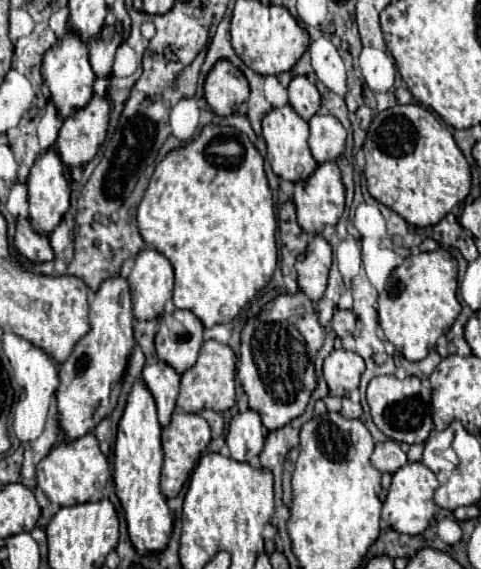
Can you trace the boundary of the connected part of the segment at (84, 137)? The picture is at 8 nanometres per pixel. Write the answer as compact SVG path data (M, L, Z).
M94 95L76 115L68 117L60 129L56 149L70 169L86 165L106 139L110 119L108 95Z

